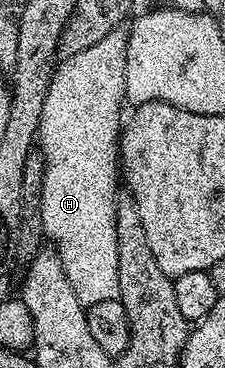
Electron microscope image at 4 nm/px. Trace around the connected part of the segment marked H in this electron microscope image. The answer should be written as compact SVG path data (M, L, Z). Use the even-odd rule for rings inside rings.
M117 27L105 38L93 42L89 50L81 50L81 54L73 54L68 60L59 60L57 67L51 74L49 90L45 94L45 106L41 106L41 122L37 133L37 148L43 157L45 174L41 186L41 222L43 234L48 241L55 243L53 250L61 258L61 266L65 270L65 278L69 278L69 286L73 286L73 294L84 306L97 302L118 300L119 283L117 282L117 210L115 201L115 176L117 180L117 157L119 154L119 138L121 135L121 119L119 120L119 107L125 104L125 54L127 53L127 34L122 27Z

